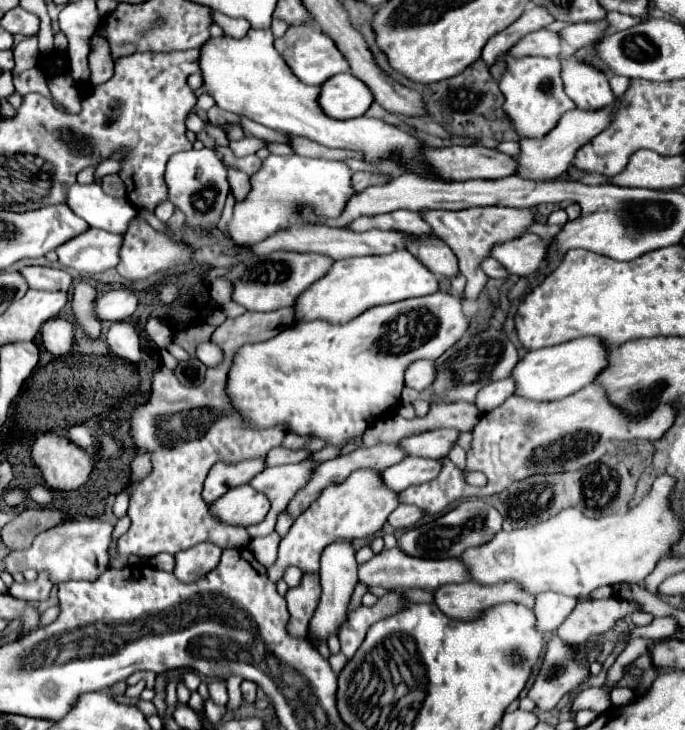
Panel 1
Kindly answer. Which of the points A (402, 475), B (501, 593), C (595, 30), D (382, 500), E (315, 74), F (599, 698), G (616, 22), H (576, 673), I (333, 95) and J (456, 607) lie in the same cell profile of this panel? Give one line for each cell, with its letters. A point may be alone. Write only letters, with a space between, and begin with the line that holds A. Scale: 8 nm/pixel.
A
B J
C
D
E
F
G
H
I

